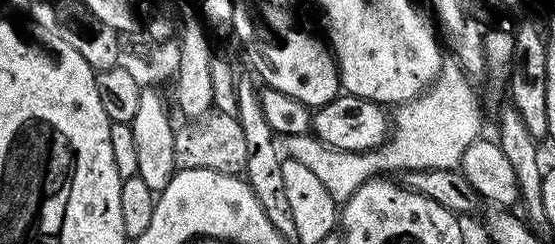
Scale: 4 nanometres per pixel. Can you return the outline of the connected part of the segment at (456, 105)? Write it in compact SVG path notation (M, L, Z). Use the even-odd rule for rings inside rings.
M451 60L444 61L439 67L435 81L412 102L402 103L393 114L393 129L389 140L377 150L364 150L361 154L333 150L318 141L314 134L275 136L275 147L284 159L292 158L297 164L305 164L313 176L333 196L336 204L342 204L361 188L363 182L370 182L376 176L388 175L389 170L406 172L409 170L432 170L445 168L454 170L463 161L465 148L480 137L479 106L471 91L469 79L463 70Z

